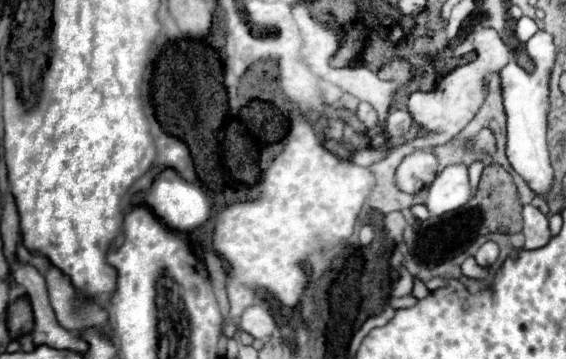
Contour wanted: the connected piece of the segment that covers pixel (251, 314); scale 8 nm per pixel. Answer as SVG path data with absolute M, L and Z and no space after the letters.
M260 306L246 308L246 312L242 314L240 328L246 330L248 334L252 334L254 338L260 338L260 340L268 340L268 338L276 336L276 332L278 332L274 316Z

